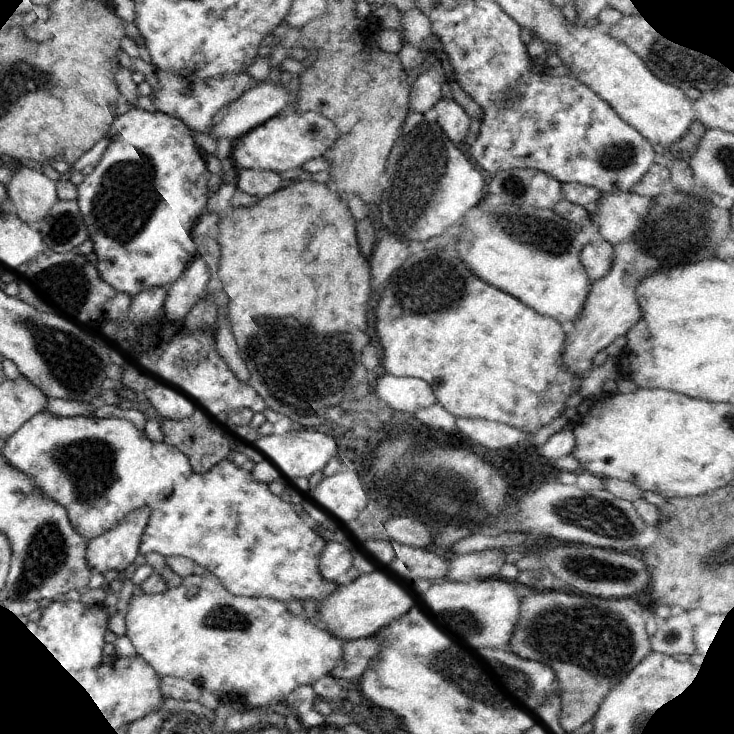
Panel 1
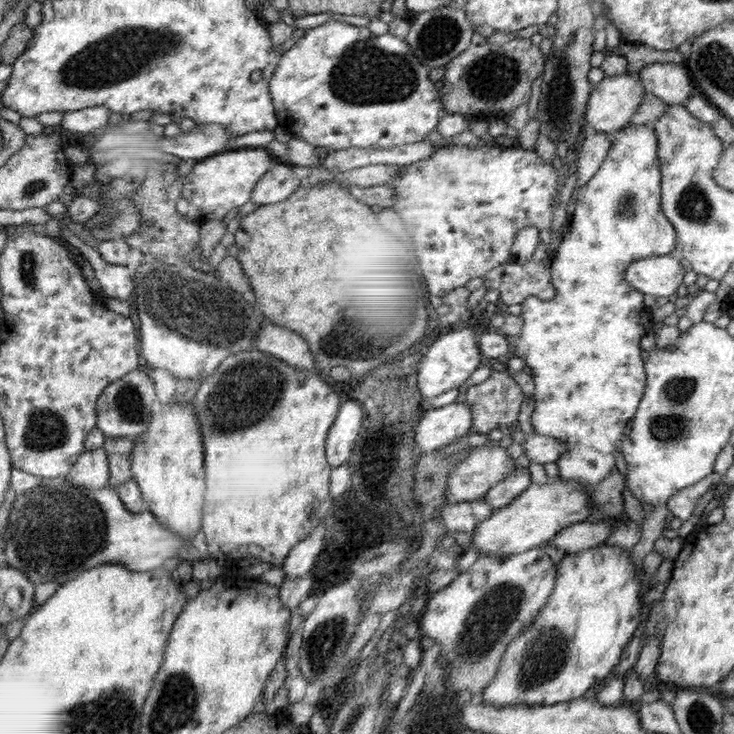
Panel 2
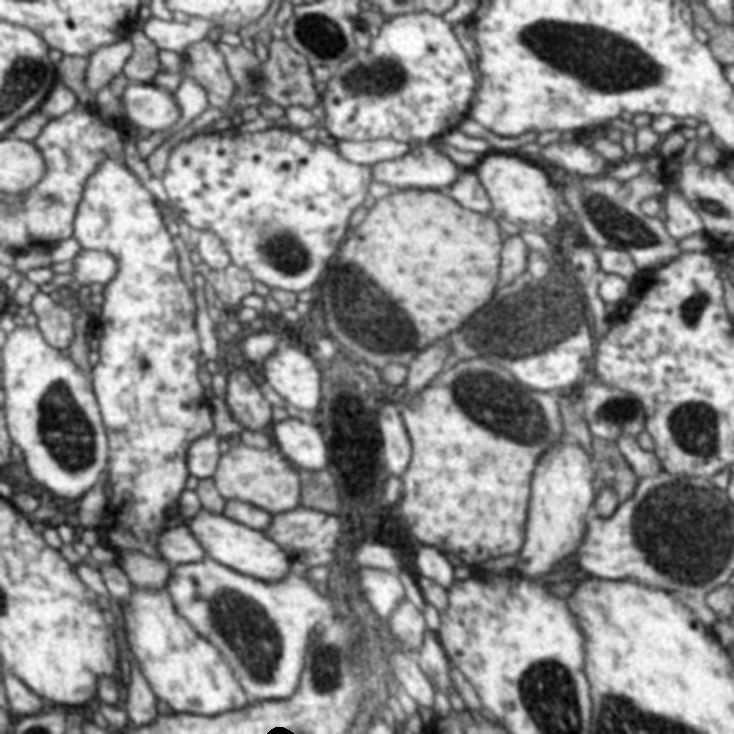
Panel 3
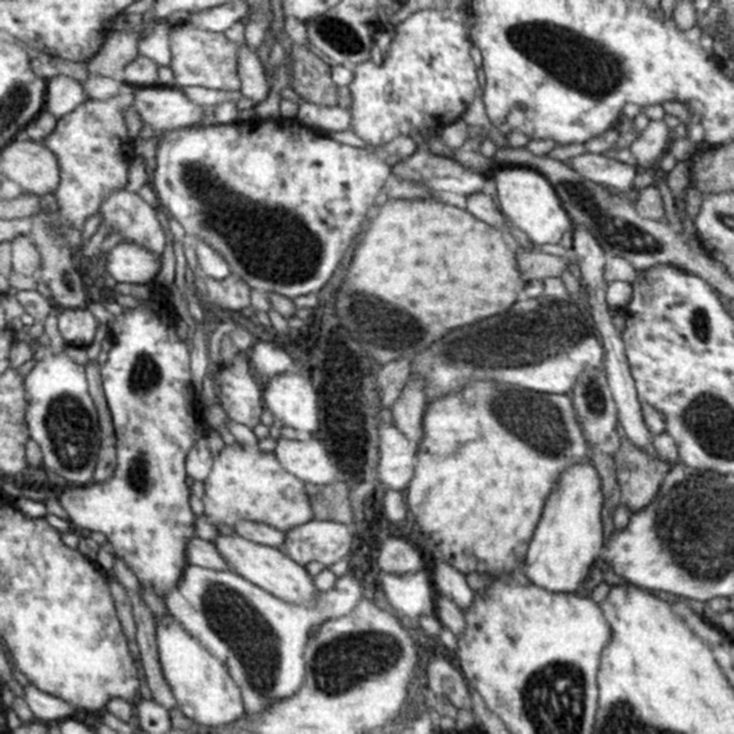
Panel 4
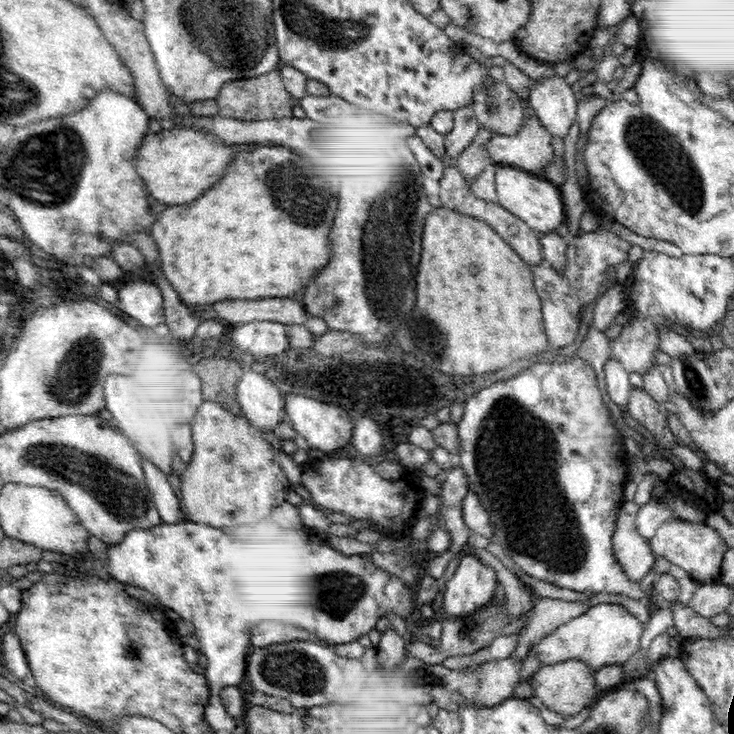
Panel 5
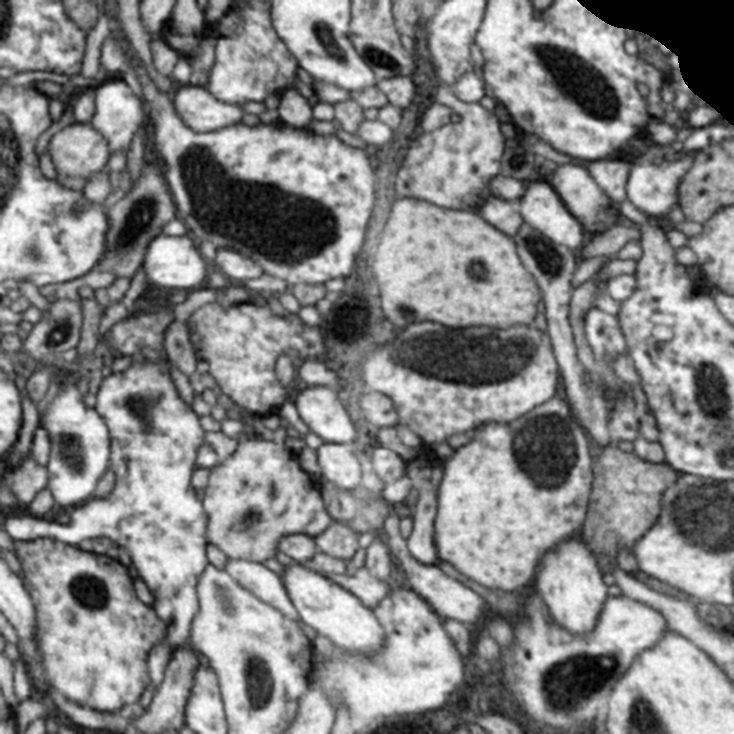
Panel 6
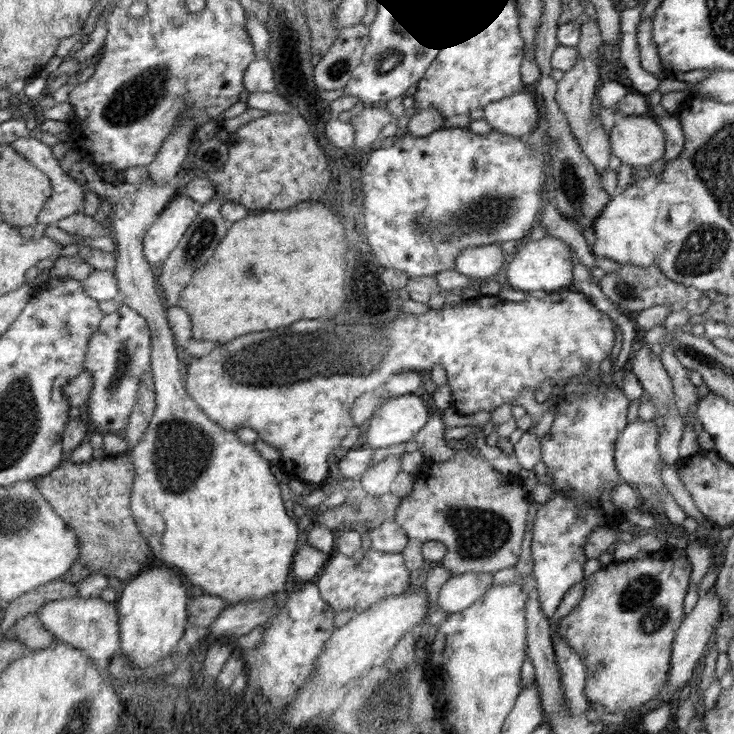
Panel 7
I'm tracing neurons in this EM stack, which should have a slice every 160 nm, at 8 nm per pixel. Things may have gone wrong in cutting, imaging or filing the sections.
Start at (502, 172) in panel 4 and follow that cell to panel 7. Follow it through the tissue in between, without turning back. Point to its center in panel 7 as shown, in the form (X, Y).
(160, 238)

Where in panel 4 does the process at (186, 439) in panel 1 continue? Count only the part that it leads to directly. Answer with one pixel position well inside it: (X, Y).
(233, 293)

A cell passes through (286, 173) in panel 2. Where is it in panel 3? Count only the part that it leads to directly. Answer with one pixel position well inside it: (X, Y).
(468, 190)

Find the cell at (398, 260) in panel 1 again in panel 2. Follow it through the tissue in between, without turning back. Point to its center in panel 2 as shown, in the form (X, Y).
(274, 340)

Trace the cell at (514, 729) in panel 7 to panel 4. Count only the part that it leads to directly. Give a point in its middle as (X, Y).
(205, 691)

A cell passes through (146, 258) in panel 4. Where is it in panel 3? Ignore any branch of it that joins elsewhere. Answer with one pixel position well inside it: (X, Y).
(90, 267)

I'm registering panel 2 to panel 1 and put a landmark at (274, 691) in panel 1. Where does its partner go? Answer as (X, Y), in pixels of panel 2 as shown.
(697, 477)

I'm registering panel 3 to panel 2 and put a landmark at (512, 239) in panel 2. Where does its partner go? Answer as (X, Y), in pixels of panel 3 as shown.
(221, 234)

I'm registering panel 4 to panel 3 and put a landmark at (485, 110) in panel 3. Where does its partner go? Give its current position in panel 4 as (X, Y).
(484, 110)

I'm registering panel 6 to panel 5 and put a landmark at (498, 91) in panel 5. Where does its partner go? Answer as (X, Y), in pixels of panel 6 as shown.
(648, 231)

